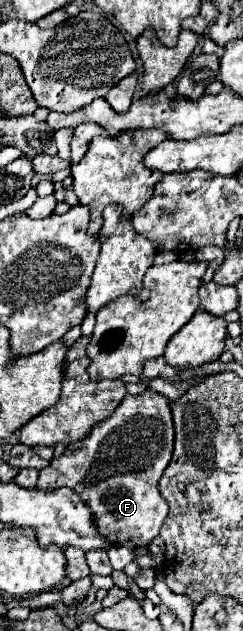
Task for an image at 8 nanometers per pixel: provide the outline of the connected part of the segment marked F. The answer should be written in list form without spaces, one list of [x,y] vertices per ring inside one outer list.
[[[152,390],[136,396],[126,394],[112,416],[94,424],[82,440],[70,442],[60,458],[52,458],[50,466],[40,470],[36,488],[72,488],[92,510],[98,534],[112,546],[134,550],[158,536],[168,514],[168,504],[158,492],[158,480],[170,462],[172,448],[174,428],[168,398]]]

